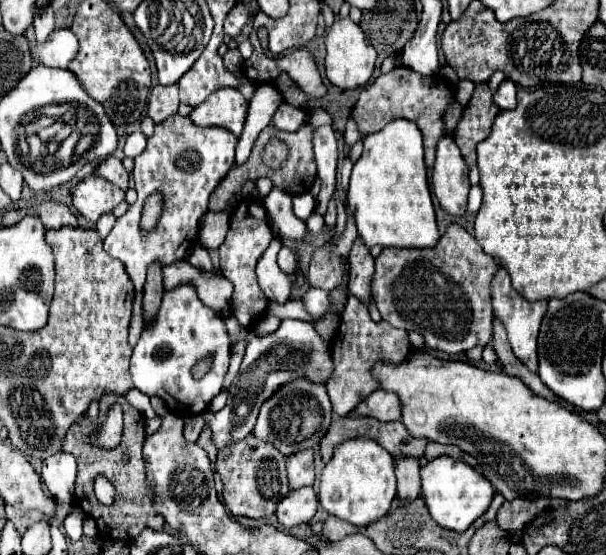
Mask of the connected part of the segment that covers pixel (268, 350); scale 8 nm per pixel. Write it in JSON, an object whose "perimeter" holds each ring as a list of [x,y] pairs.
{"perimeter":[[[224,313],[224,321],[226,321],[228,331],[234,333],[238,341],[246,339],[248,345],[246,345],[244,361],[240,365],[240,373],[234,377],[232,387],[228,389],[226,407],[218,413],[208,413],[208,417],[204,417],[206,425],[214,433],[214,443],[218,449],[224,449],[232,441],[240,441],[254,429],[258,409],[262,407],[262,401],[266,401],[266,397],[274,393],[274,389],[280,389],[286,381],[294,381],[294,377],[306,377],[310,381],[318,381],[326,385],[326,381],[330,381],[332,371],[334,371],[332,369],[334,363],[330,357],[330,345],[326,345],[322,337],[314,333],[314,325],[306,321],[284,319],[278,331],[266,337],[254,337],[250,329],[246,331],[240,329],[238,333],[236,329],[238,323],[230,313]]]}

